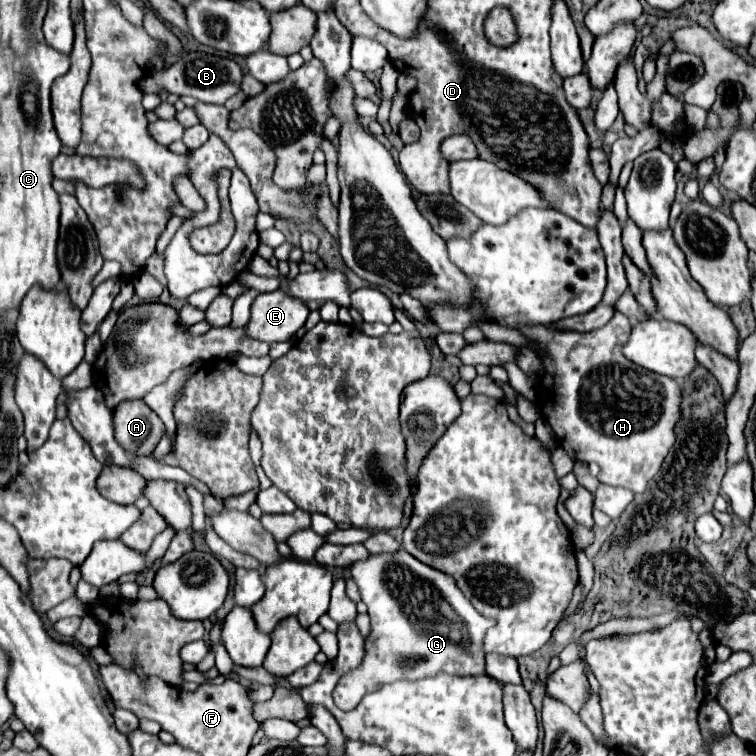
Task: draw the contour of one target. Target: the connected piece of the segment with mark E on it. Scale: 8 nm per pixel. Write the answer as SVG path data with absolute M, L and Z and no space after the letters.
M282 290L258 294L252 304L252 318L246 332L248 336L268 344L284 342L304 326L308 314L310 310L302 300L292 298Z

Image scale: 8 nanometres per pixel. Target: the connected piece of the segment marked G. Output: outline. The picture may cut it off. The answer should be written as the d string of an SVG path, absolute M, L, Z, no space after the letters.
M400 548L394 554L390 552L372 554L366 560L352 564L350 576L358 586L362 602L368 606L372 632L370 632L370 638L366 640L366 658L362 666L348 672L334 688L334 702L340 710L348 712L356 708L356 704L360 704L364 694L376 690L380 684L386 684L386 682L418 680L424 676L434 676L436 672L448 672L448 674L460 674L460 676L486 672L482 638L488 632L488 628L494 624L494 620L484 618L480 612L472 608L466 596L460 594L452 576L422 564L412 554L404 552L404 548Z

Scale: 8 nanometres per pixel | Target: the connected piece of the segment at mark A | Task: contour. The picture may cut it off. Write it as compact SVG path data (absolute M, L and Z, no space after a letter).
M128 400L114 408L114 436L130 452L150 456L162 434L162 420L142 400Z

